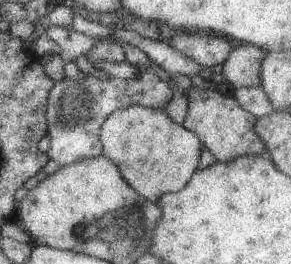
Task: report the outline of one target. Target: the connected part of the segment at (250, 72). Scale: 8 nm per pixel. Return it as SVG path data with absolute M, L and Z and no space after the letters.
M241 44L232 47L227 60L222 64L221 73L233 89L259 87L260 64L266 55L255 45Z

